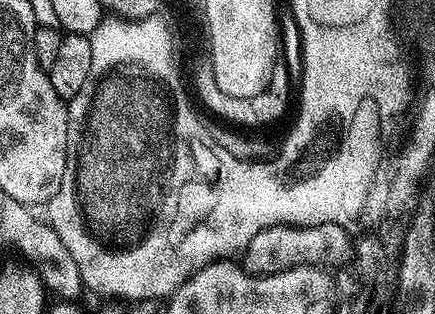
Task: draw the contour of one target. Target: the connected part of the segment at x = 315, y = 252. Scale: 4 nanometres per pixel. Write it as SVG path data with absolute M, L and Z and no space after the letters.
M313 224L312 226L270 226L253 240L249 240L249 248L245 248L241 255L241 265L244 272L254 278L273 276L281 272L296 270L302 266L316 268L335 268L352 261L355 253L355 242L352 231L337 224Z

